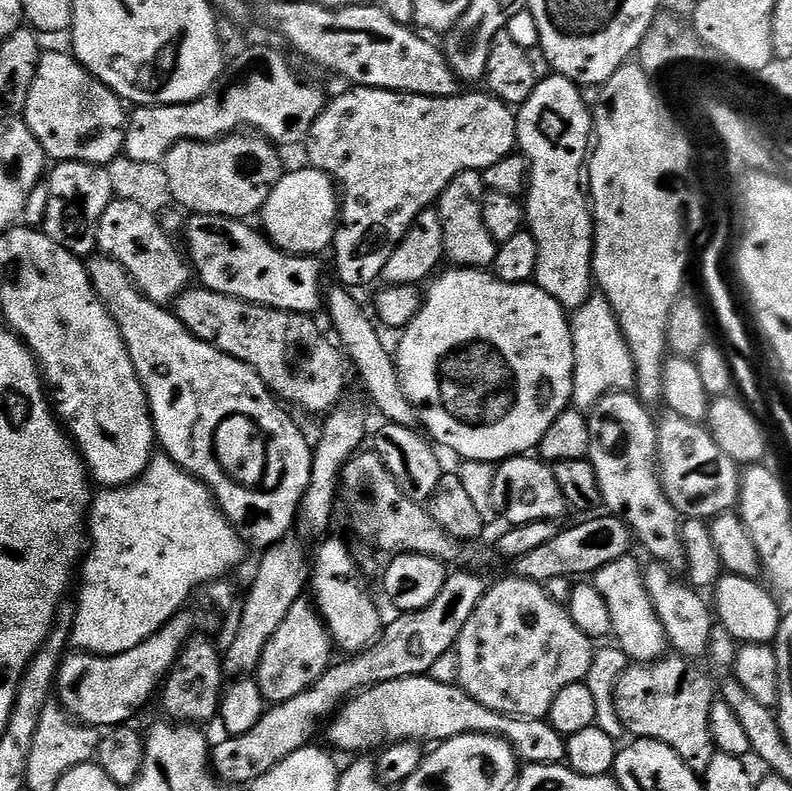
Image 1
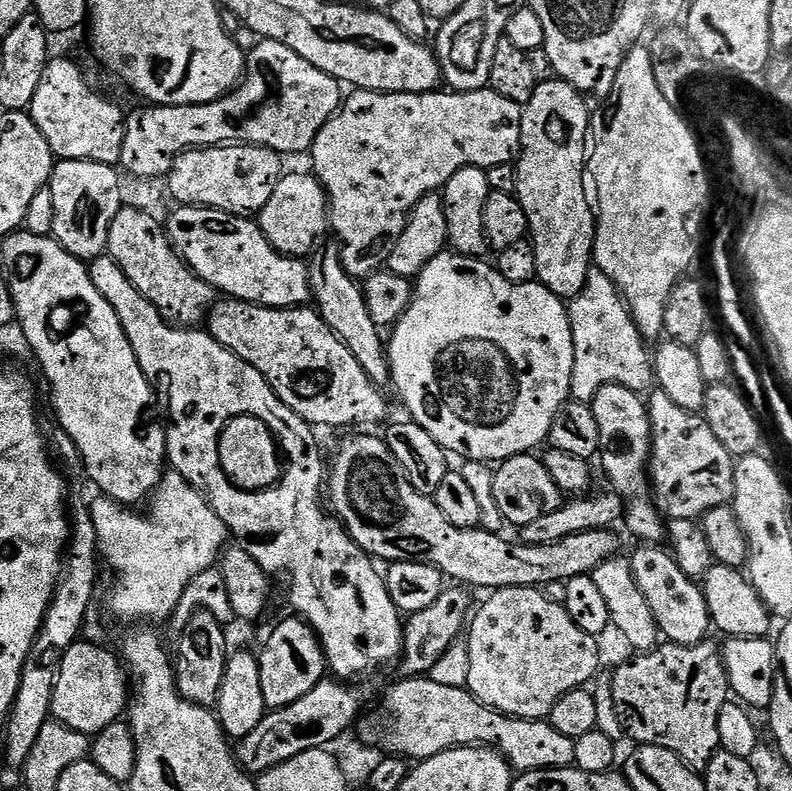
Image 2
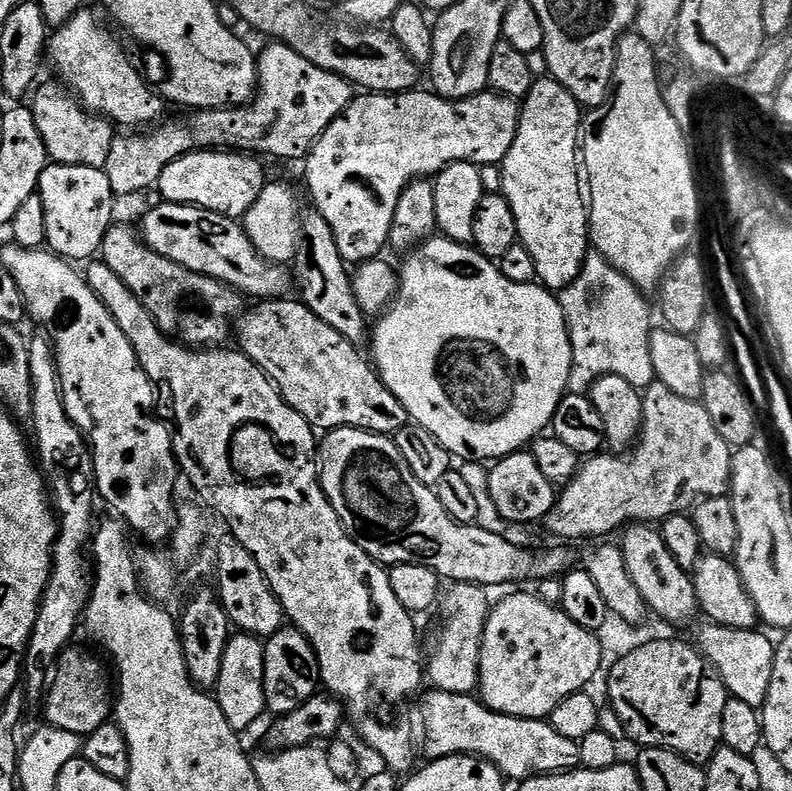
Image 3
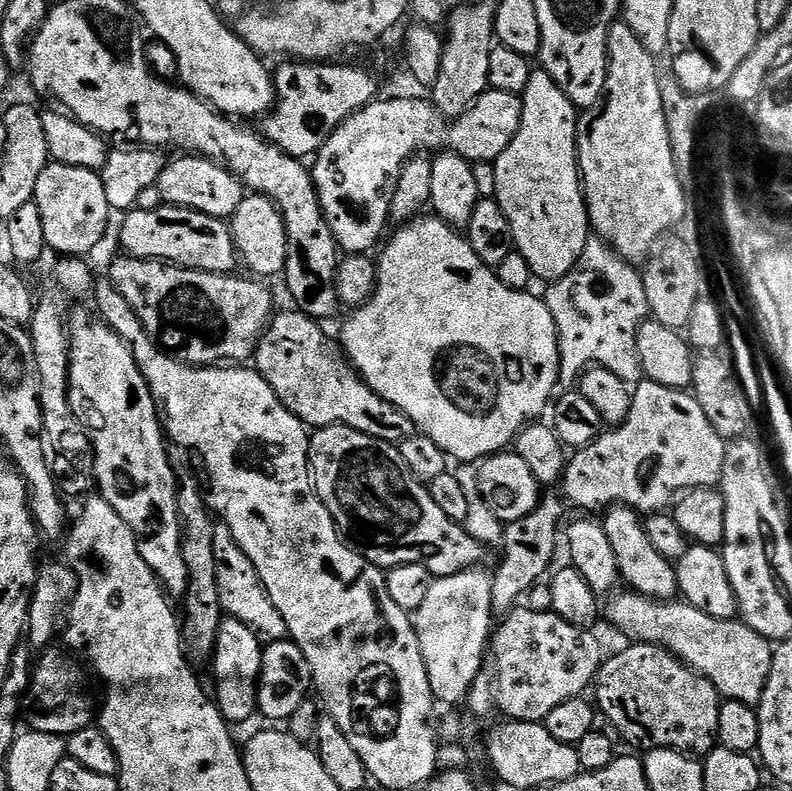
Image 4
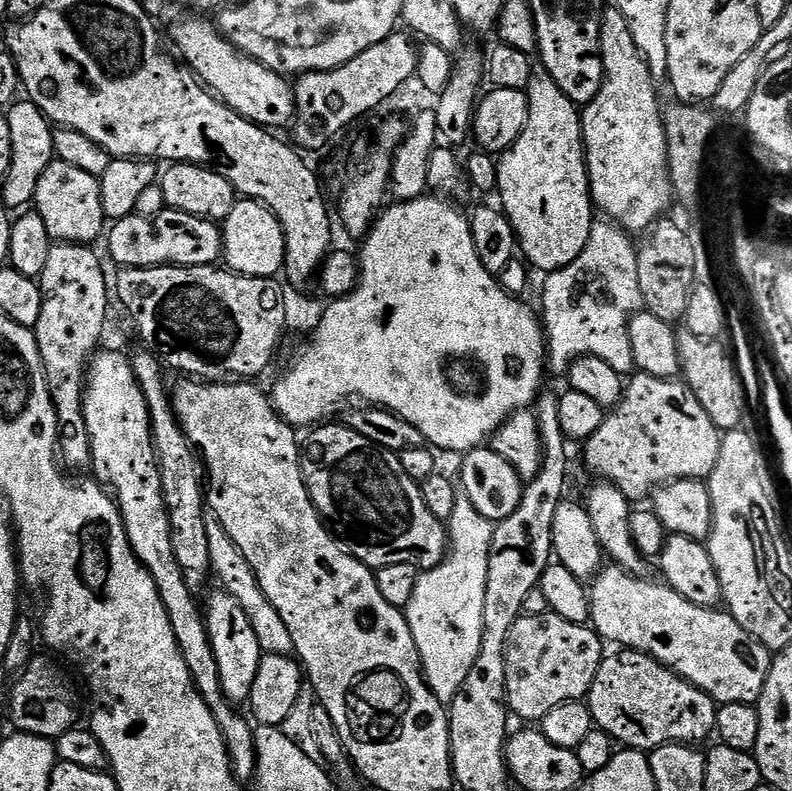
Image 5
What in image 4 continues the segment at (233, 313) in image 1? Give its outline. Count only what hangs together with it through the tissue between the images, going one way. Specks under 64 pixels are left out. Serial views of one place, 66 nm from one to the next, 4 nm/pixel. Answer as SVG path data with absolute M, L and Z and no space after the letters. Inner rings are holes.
M291 310L292 312L277 311L273 315L272 323L267 332L260 338L256 347L254 367L261 378L274 390L274 394L287 408L293 412L309 429L329 428L341 424L347 428L358 430L362 434L370 434L370 438L378 438L387 444L399 446L402 441L417 435L416 423L400 408L395 408L386 398L382 398L352 367L347 356L323 332L321 325L313 320L306 312Z

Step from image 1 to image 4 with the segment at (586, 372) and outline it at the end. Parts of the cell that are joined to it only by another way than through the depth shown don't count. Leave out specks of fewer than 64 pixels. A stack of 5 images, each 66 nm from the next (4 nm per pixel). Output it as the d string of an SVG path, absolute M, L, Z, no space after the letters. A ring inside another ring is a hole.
M592 238L574 270L549 288L552 289L546 295L546 303L560 335L561 389L575 389L580 377L593 366L618 374L630 386L645 379L638 354L638 334L650 313L644 277L633 265L603 240Z

